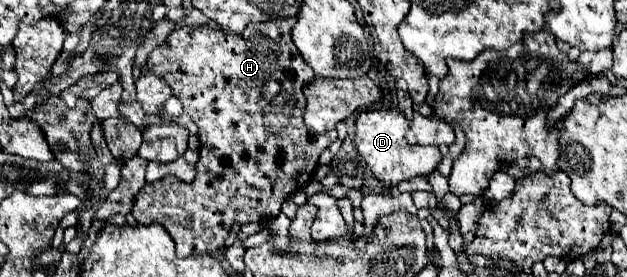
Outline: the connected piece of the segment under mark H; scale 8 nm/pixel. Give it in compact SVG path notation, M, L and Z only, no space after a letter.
M282 18L282 20L276 20L276 22L264 22L260 26L248 26L248 30L244 30L244 34L220 34L216 28L190 28L190 26L184 26L184 28L178 28L174 30L170 36L168 36L168 46L162 44L158 48L154 48L148 56L148 70L158 74L160 78L164 78L164 82L172 88L174 96L178 96L182 100L182 106L184 106L184 112L190 114L190 118L194 120L194 124L198 126L198 140L200 140L200 160L198 160L198 174L194 178L194 182L186 184L186 182L180 182L178 178L174 176L164 176L162 180L156 180L152 184L146 184L138 196L136 196L136 206L132 208L134 210L134 218L136 222L140 224L154 224L154 222L160 222L168 232L170 236L174 238L176 242L176 256L178 258L186 258L190 254L204 254L204 252L216 252L218 248L222 248L224 240L228 238L228 232L230 232L230 226L234 222L240 222L240 224L246 224L246 222L266 222L266 220L272 220L278 216L280 212L280 206L282 202L294 194L296 190L302 190L314 176L314 170L318 166L318 158L322 154L324 148L328 148L334 140L336 140L336 134L312 134L306 124L304 124L304 108L306 108L306 98L302 94L302 86L304 84L310 84L316 76L312 74L312 68L304 62L304 58L300 58L300 52L296 50L296 46L292 46L292 26L296 24L296 18Z

